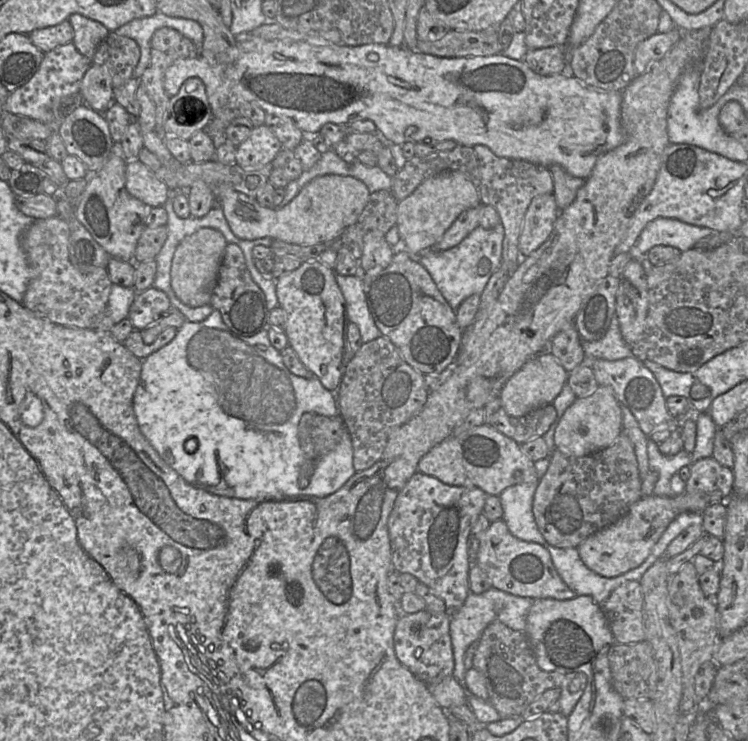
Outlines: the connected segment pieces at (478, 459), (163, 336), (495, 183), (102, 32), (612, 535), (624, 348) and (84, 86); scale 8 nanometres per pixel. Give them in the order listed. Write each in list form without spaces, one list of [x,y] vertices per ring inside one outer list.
[[[485,423],[459,436],[449,436],[435,445],[421,458],[417,471],[435,477],[448,485],[479,488],[489,496],[498,496],[510,486],[537,482],[539,479],[534,461],[521,451],[520,444]]]
[[[151,324],[144,329],[134,329],[124,340],[124,346],[140,359],[145,359],[152,353],[171,342],[178,329],[168,327],[164,329],[158,336],[151,336],[148,331],[155,324]]]
[[[475,145],[473,149],[479,161],[480,184],[478,191],[481,205],[490,205],[499,214],[500,224],[504,228],[501,266],[510,276],[521,263],[523,257],[526,257],[521,255],[519,251],[519,236],[525,213],[536,196],[553,193],[553,178],[548,167],[540,164],[498,157],[483,145]]]
[[[72,14],[67,21],[74,31],[72,43],[76,49],[82,55],[92,58],[97,47],[110,31],[103,24],[80,14]]]
[[[709,493],[676,494],[672,497],[654,494],[642,497],[629,511],[615,523],[590,535],[577,546],[583,563],[595,573],[605,577],[615,577],[639,567],[649,556],[668,525],[681,513],[702,513],[713,503],[727,504],[729,498],[714,496]]]
[[[614,318],[606,334],[599,340],[582,341],[586,360],[619,360],[632,356],[632,348],[624,341],[617,318]]]
[[[92,64],[86,71],[80,86],[82,102],[100,113],[113,103],[114,86],[106,68]]]

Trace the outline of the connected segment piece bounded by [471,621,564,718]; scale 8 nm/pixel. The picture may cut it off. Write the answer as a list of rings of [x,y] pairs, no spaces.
[[[499,621],[490,623],[476,642],[472,668],[485,679],[489,703],[503,718],[517,718],[545,691],[560,688],[564,674],[543,671],[536,662],[528,637]]]

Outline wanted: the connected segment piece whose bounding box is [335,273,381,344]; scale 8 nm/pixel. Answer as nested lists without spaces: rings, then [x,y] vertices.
[[[335,273],[335,279],[345,299],[347,319],[358,326],[363,344],[381,337],[368,308],[362,276],[343,276]]]

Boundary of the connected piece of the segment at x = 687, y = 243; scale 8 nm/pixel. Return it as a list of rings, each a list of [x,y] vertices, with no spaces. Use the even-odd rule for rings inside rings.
[[[657,218],[648,223],[642,230],[634,248],[631,250],[631,255],[633,257],[644,257],[651,248],[657,245],[670,246],[685,252],[695,248],[699,241],[714,233],[720,232],[715,232],[712,229],[705,227],[687,224],[673,218]]]

